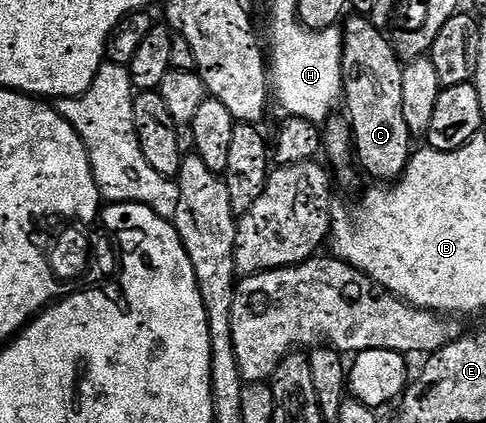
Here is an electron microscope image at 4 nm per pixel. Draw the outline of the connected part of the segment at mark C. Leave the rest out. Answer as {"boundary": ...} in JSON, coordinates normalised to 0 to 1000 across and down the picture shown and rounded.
{"boundary":[[[716,38],[706,45],[708,130],[704,132],[704,180],[708,182],[706,239],[716,241],[714,286],[724,303],[728,364],[743,392],[765,426],[815,426],[840,395],[840,378],[852,362],[850,319],[835,303],[835,274],[827,274],[827,180],[831,156],[815,130],[813,106],[802,97],[788,69],[765,54],[757,38]]]}

